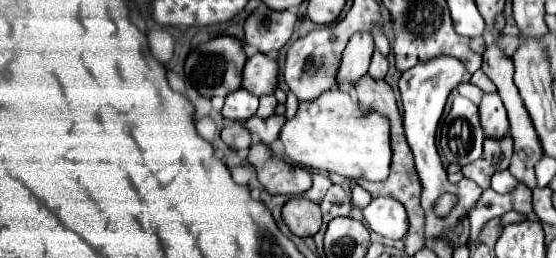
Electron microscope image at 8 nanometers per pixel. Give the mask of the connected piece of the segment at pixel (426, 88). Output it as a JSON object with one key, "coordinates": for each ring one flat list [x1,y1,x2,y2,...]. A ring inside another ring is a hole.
{"coordinates":[[437,55,429,61,423,61,415,67,411,67,409,71,405,71,399,79,399,89,401,89,401,99,403,99,403,125,405,125,405,137,407,137,407,143,415,155,415,167,417,167,417,173,419,173,419,179,421,179,421,185,423,185,423,195,421,195,421,205,425,209,425,239,429,237,441,237,445,231,449,231,463,215,467,215,479,195,481,195,481,189,473,183,473,181,467,181,467,187,459,187,459,185,453,185,447,181,447,171,443,169,441,165,441,157,437,153,437,147,435,147,435,131,437,131,437,123,443,115,443,107,447,103,447,97,449,93,463,81,469,81,471,79,471,73,465,69,465,65,451,57,451,55],[443,193,453,193,457,195,457,205,453,207,453,211,447,215,447,217,437,217,435,215,435,203,437,199,443,195]]}

